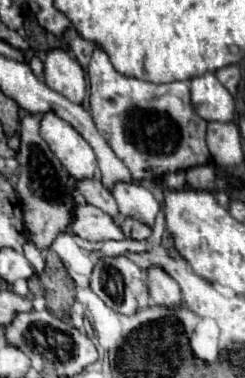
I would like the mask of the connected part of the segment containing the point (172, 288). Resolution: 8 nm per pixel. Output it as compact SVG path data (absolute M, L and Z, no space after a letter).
M148 266L148 290L152 304L176 308L182 304L182 292L178 282L162 268L162 266Z

